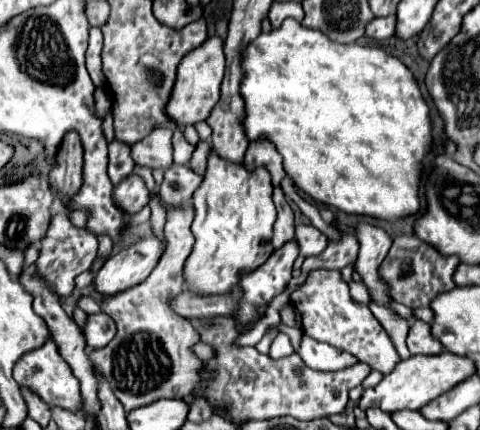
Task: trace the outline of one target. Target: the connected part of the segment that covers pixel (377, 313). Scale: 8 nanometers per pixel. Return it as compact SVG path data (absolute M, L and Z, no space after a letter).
M370 302L368 308L370 308L370 312L374 314L374 318L382 324L382 328L388 332L388 336L392 338L392 342L394 342L400 358L408 358L408 356L410 356L410 352L408 352L408 348L406 348L408 320L404 320L402 316L392 314L388 308L382 308L382 306L374 304L374 302Z

